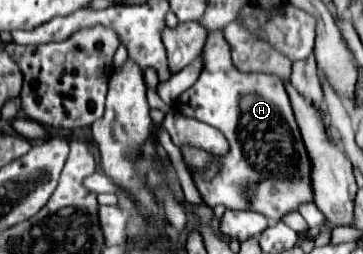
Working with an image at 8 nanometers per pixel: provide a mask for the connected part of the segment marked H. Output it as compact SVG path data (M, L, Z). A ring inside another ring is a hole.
M221 32L209 34L203 52L205 52L205 64L203 64L201 76L199 76L199 80L179 98L177 106L179 106L179 112L181 112L181 114L193 116L193 118L197 118L197 120L201 120L201 122L205 122L205 124L209 124L209 126L221 130L223 136L225 136L227 142L229 142L229 154L221 158L221 162L223 162L223 172L221 172L221 176L217 176L217 180L211 180L209 184L201 182L201 180L195 180L195 184L197 184L197 188L199 188L203 200L207 202L207 206L219 206L219 204L223 204L225 208L255 210L255 212L265 214L265 216L271 218L271 220L281 220L285 214L297 212L301 204L313 202L313 186L311 186L311 168L313 168L313 164L311 164L311 158L309 158L309 154L307 154L307 150L305 150L303 136L301 136L301 130L299 130L299 126L297 126L297 120L295 120L295 114L293 114L293 106L291 106L291 102L289 102L289 94L287 94L283 82L281 82L277 76L273 76L273 74L261 74L261 72L249 72L249 74L245 74L245 72L239 72L239 70L233 66L233 62L231 62L231 50L229 50L229 44L225 42L225 38L223 38Z

